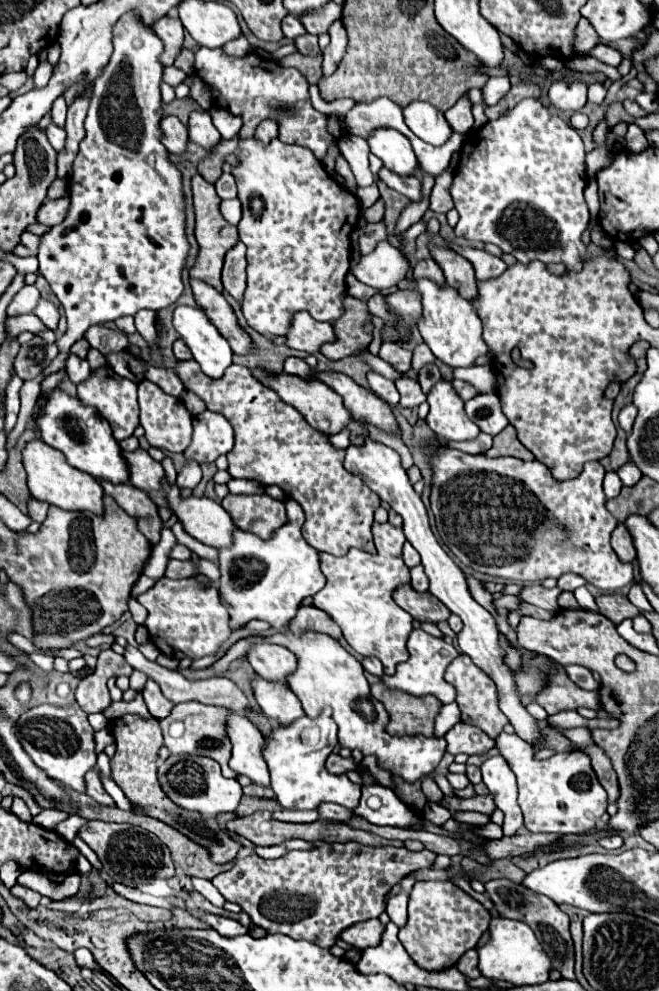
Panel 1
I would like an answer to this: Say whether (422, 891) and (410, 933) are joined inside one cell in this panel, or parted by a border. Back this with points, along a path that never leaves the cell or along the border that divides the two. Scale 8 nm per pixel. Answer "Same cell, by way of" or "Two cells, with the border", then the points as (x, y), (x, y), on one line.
Same cell, by way of (411, 912)

